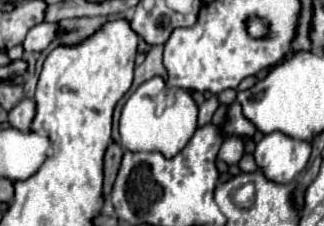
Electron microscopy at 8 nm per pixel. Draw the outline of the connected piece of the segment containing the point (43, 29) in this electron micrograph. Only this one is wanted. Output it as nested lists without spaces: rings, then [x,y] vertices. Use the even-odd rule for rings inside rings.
[[[38,23],[28,31],[26,39],[22,41],[22,47],[24,51],[44,51],[54,37],[56,37],[56,23]]]

